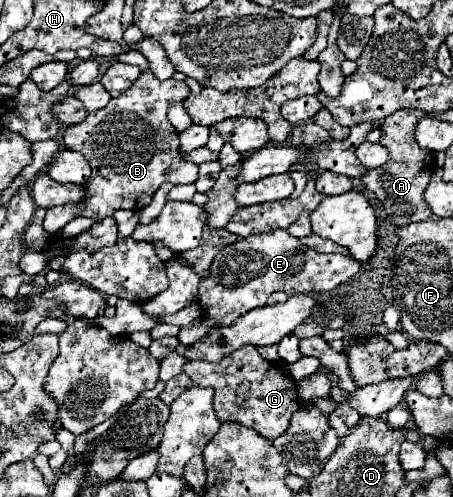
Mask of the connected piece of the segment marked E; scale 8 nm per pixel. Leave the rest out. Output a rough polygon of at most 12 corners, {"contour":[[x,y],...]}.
{"contour":[[286,230],[224,246],[198,302],[216,326],[272,292],[326,292],[360,270]]}

